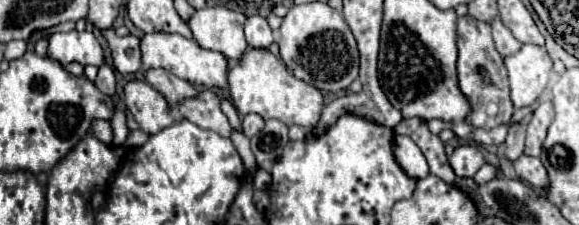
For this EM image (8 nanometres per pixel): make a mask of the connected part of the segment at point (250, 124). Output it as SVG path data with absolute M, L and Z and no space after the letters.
M245 115L243 117L243 133L247 135L247 137L253 137L253 135L257 135L257 131L261 131L261 127L265 125L265 121L259 117L259 115Z

